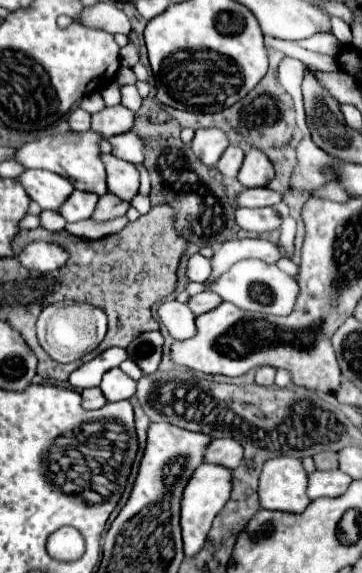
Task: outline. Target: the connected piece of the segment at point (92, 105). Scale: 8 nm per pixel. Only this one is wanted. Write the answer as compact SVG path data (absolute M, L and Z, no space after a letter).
M88 94L88 96L82 98L80 108L84 108L90 114L96 114L96 112L100 112L104 108L104 100L102 100L100 94Z

